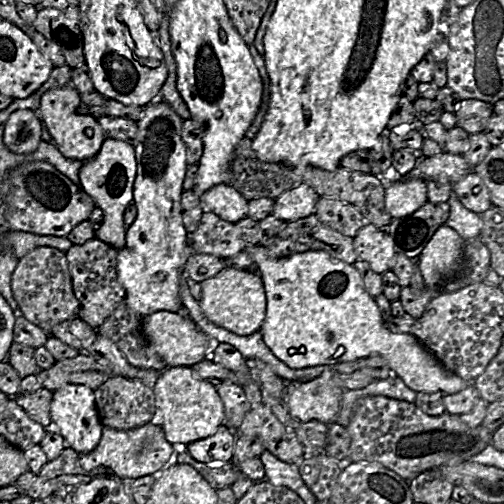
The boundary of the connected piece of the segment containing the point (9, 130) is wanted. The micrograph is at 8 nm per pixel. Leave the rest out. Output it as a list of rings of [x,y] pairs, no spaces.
[[[18,109],[4,123],[3,142],[15,154],[34,152],[41,139],[42,120],[32,110]]]

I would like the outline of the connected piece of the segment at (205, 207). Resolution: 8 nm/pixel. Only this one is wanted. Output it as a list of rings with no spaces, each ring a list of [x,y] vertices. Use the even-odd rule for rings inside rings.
[[[218,184],[207,190],[200,197],[200,206],[203,212],[214,213],[233,224],[246,218],[248,214],[248,201],[227,184]]]

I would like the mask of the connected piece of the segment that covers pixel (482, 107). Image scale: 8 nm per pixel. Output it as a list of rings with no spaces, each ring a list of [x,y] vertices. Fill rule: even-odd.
[[[462,100],[454,112],[456,126],[464,129],[469,135],[480,133],[484,130],[488,119],[494,114],[493,104],[477,100]]]

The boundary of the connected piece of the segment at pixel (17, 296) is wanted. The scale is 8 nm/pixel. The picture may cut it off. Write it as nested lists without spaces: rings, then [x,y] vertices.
[[[40,246],[20,258],[11,276],[11,290],[21,315],[48,335],[51,335],[51,330],[55,325],[78,317],[79,302],[73,292],[65,253],[54,247]]]

